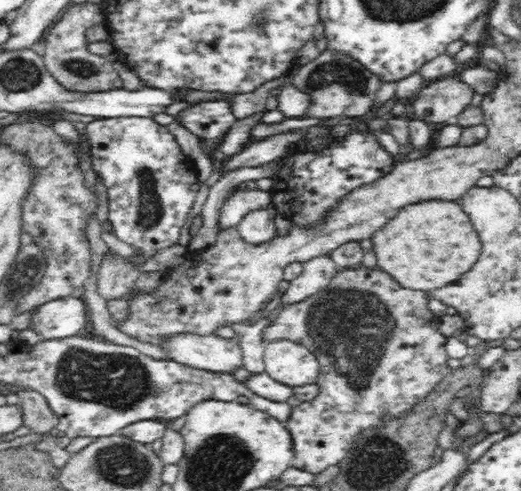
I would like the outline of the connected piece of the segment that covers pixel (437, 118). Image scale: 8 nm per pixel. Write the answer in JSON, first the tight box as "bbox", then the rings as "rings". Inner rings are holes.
{"bbox":[413,77,474,123],"rings":[[[457,77],[424,83],[423,89],[413,99],[413,119],[432,121],[433,123],[452,123],[472,101],[474,92],[471,87],[457,81]]]}

